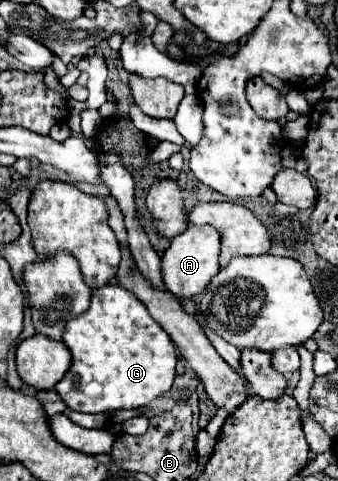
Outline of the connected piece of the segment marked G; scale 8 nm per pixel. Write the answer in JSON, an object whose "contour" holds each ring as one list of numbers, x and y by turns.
{"contour":[[105,285,93,291,89,309,67,323,63,343,71,351,71,367,53,389,73,411,107,413,117,409,147,407,153,399,165,395,173,385,177,363,173,341,161,329,161,325,149,315,147,307,143,307,143,303,121,285]]}

